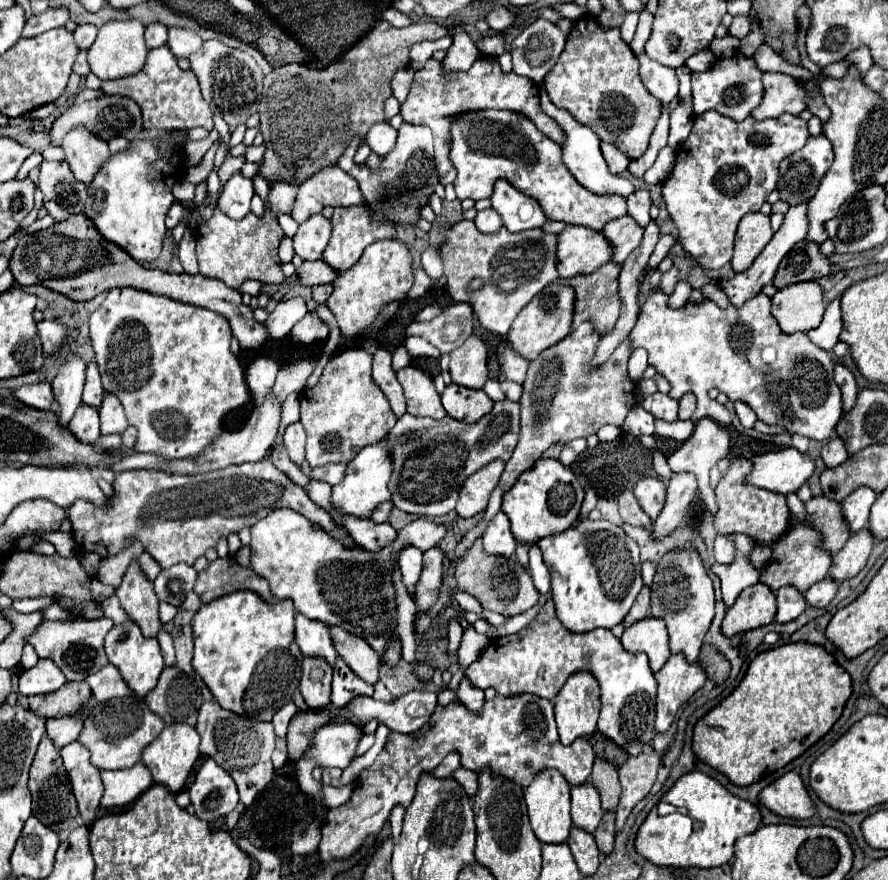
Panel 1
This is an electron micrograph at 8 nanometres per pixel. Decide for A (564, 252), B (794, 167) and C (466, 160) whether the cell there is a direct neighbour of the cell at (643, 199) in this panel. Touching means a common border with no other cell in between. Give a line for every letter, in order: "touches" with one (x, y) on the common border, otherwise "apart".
A: apart
B: apart
C: touches (626, 205)

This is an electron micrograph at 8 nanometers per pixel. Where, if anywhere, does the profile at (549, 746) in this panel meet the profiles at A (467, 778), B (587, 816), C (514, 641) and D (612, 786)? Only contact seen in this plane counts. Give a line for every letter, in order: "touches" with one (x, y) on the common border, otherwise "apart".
A: touches (468, 769)
B: touches (579, 784)
C: touches (525, 692)
D: touches (591, 768)

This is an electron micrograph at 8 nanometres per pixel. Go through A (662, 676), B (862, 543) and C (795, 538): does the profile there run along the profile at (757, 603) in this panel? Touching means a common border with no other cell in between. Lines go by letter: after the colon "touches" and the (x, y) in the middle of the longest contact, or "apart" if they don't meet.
A: apart
B: apart
C: touches (767, 586)

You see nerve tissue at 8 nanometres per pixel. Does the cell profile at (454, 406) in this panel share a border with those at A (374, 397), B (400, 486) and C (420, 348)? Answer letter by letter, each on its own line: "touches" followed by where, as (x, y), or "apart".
A: apart
B: touches (475, 420)
C: apart

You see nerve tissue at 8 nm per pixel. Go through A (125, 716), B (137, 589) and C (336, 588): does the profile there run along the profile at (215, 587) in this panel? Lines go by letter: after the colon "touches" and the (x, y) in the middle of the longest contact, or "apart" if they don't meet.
A: apart
B: apart
C: touches (265, 579)

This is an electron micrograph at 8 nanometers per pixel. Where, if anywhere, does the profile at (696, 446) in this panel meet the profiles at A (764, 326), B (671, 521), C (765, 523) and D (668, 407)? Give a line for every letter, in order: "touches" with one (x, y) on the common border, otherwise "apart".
A: touches (712, 420)
B: touches (696, 479)
C: touches (716, 501)
D: apart

